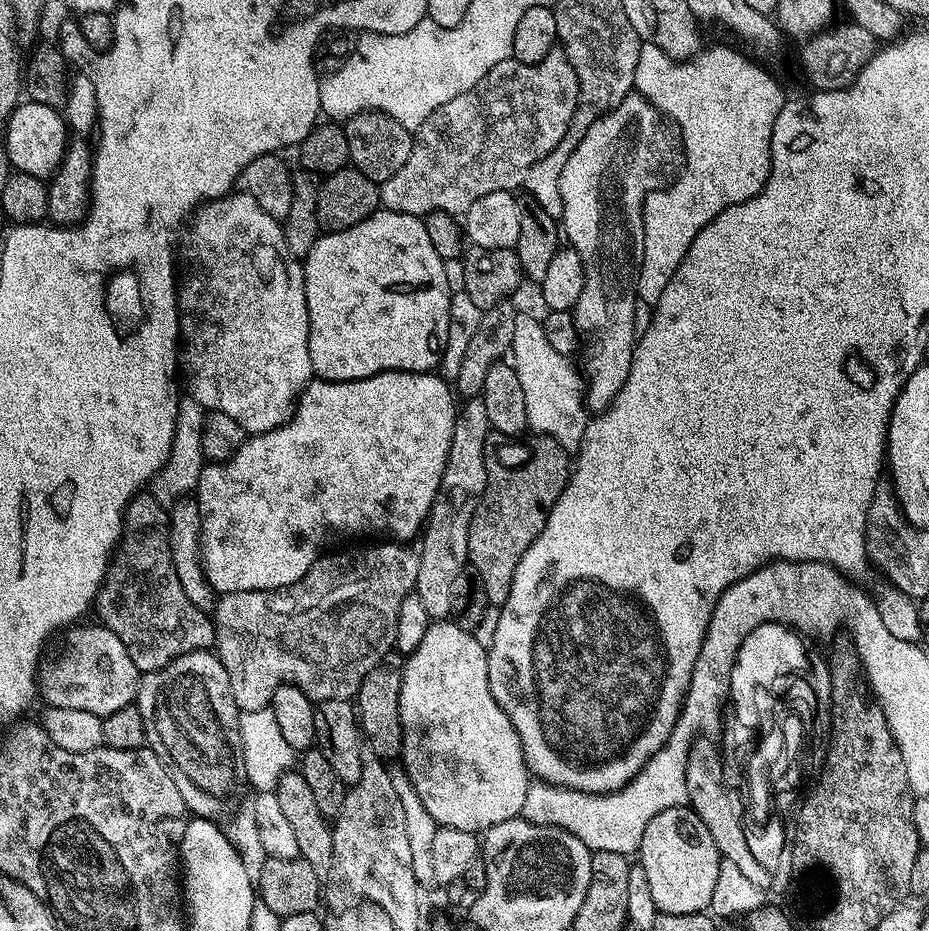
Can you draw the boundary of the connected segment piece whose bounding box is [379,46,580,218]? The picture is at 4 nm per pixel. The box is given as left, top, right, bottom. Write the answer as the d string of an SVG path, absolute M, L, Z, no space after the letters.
M559 46L552 48L550 54L537 64L511 58L498 62L498 66L494 66L494 70L490 70L474 90L466 90L466 94L450 98L446 106L438 106L438 110L426 118L424 125L415 129L406 166L379 185L381 205L392 212L421 218L434 211L463 214L486 194L519 189L528 177L530 166L546 158L546 154L562 142L570 126L570 118L574 118L579 93L580 83L574 74L574 66L570 66L567 54Z

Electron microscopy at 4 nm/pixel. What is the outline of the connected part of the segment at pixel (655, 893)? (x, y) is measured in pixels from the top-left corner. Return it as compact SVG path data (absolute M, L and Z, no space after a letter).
M688 806L654 814L650 826L646 826L646 834L642 834L638 853L638 863L646 870L646 882L650 882L654 906L666 914L703 913L714 898L721 859L714 838L710 838L710 830L706 830L702 818Z

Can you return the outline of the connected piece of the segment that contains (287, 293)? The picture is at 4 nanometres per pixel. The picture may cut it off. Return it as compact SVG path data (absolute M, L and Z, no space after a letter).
M239 190L222 196L218 200L210 200L201 204L191 217L183 236L184 245L181 248L179 245L178 248L178 268L182 273L178 280L178 303L181 314L180 338L182 341L182 347L178 352L178 364L182 369L182 380L186 385L187 395L191 399L197 400L206 410L230 414L230 418L234 418L234 422L238 422L244 427L245 433L259 434L274 430L288 421L301 392L314 376L310 362L310 342L308 341L310 322L308 321L304 269L301 261L294 258L292 251L286 246L281 221L266 214L266 210L262 210L262 206L258 206L258 202L254 202L254 198L250 198L250 194Z

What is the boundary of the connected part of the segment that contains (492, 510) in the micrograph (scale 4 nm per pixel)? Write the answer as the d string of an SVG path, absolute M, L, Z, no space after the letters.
M537 439L529 460L507 468L493 463L488 470L486 490L474 510L468 539L468 564L482 578L489 605L503 606L510 594L510 582L518 562L542 534L550 510L564 493L570 475L570 453L558 441Z

